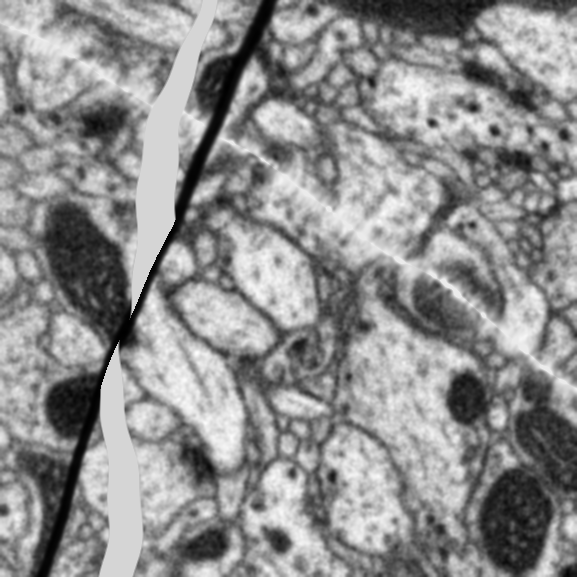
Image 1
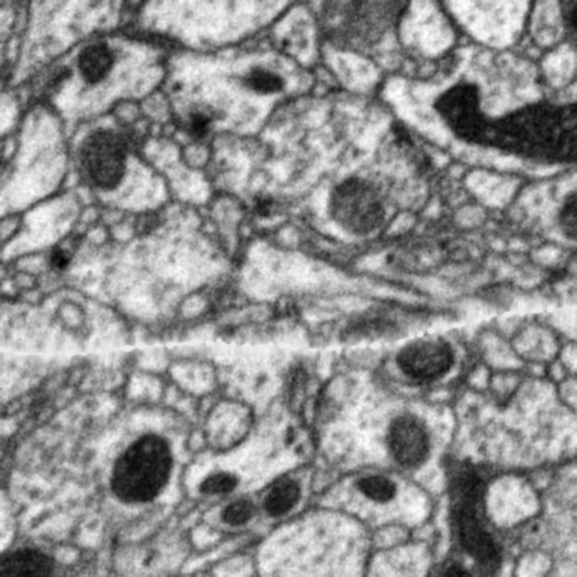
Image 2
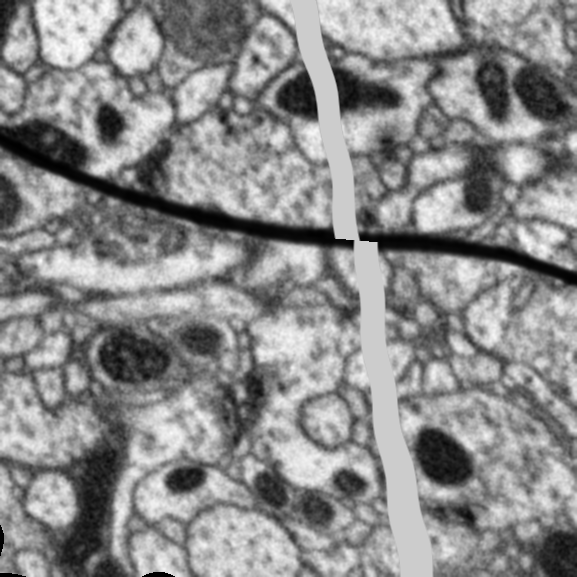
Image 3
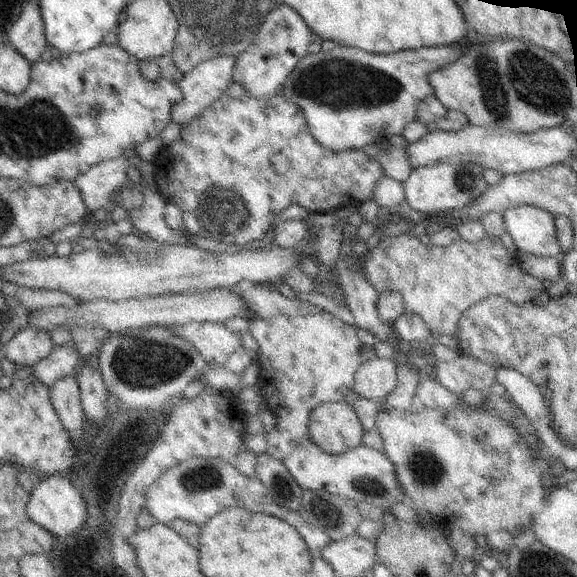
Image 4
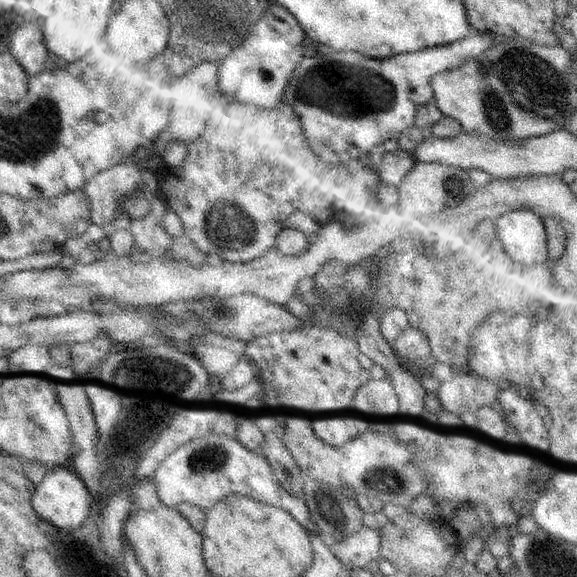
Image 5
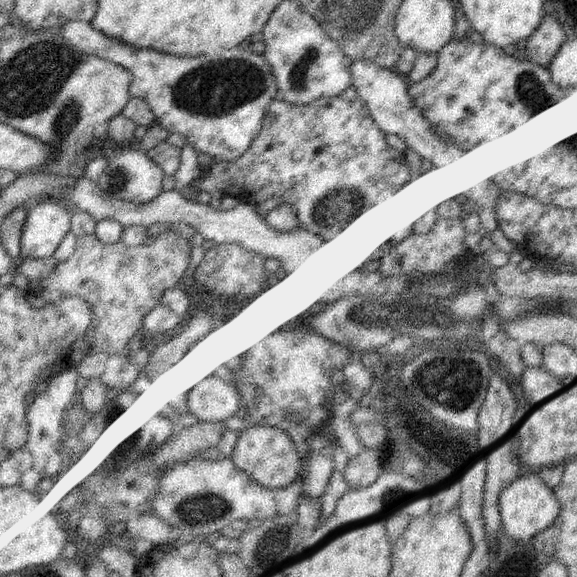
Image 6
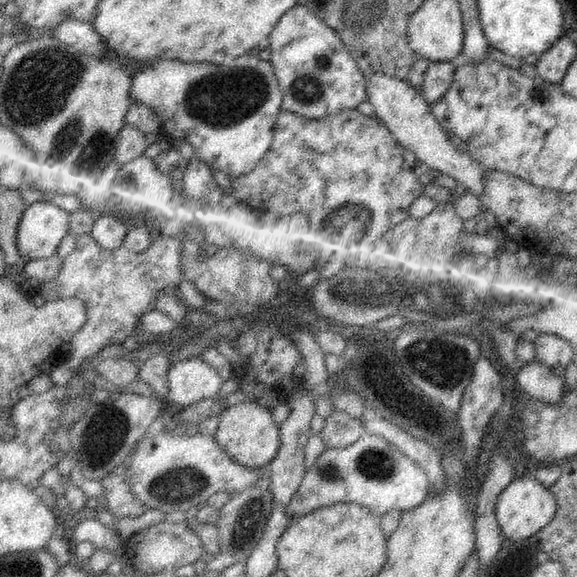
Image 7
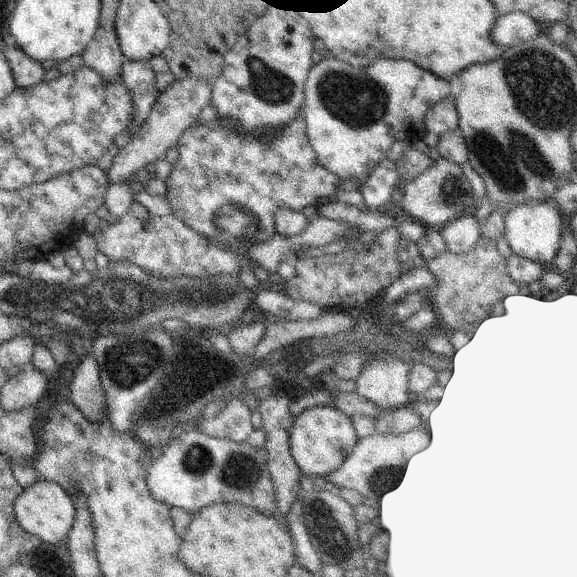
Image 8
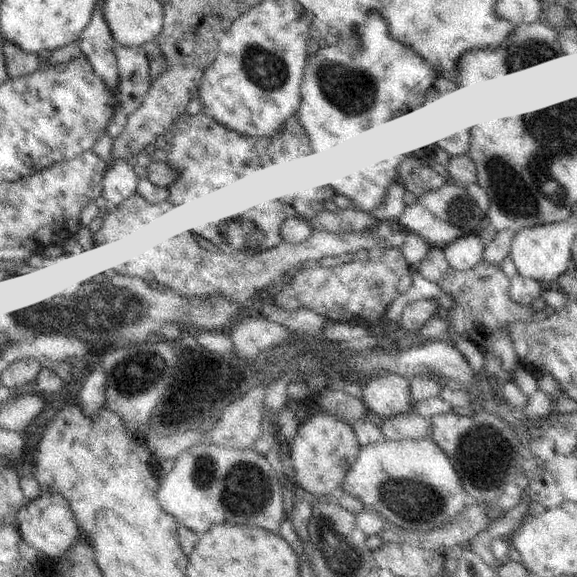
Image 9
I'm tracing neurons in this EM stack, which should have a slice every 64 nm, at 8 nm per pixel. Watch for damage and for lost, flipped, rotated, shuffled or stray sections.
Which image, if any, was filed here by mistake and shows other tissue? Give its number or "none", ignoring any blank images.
1

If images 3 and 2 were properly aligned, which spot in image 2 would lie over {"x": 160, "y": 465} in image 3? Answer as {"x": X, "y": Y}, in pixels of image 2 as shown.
{"x": 397, "y": 468}

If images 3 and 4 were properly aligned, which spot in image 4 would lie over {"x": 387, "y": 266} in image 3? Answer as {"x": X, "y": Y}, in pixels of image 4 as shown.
{"x": 370, "y": 291}

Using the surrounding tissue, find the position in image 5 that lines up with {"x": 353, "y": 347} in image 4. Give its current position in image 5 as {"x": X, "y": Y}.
{"x": 355, "y": 367}

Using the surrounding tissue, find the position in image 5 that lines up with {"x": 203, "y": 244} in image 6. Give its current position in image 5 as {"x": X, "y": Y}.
{"x": 370, "y": 266}

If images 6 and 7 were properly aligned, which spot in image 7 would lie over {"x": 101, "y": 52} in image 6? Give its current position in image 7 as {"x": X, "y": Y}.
{"x": 109, "y": 57}

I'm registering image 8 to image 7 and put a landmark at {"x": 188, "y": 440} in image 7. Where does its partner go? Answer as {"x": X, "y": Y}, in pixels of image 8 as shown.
{"x": 383, "y": 441}

